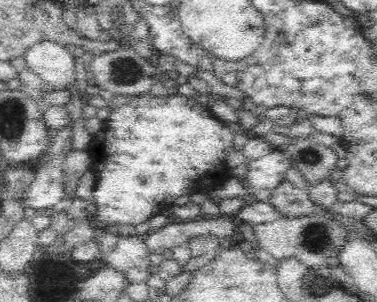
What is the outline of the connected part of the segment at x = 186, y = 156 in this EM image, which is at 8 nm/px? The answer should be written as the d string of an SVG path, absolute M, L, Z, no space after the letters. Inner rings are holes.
M150 91L134 94L130 96L130 100L118 108L108 109L108 118L103 122L103 126L96 135L91 136L92 142L85 151L88 154L88 170L96 176L96 185L92 191L93 199L91 202L95 204L96 215L93 215L95 224L117 225L120 226L136 226L146 222L150 217L156 216L163 211L172 207L174 200L184 196L184 194L194 194L194 192L201 192L206 194L216 194L217 188L223 187L228 182L228 156L232 156L234 151L234 135L230 132L228 124L220 120L219 117L214 116L204 103L198 103L192 97L181 95L167 95L167 96L152 96Z

